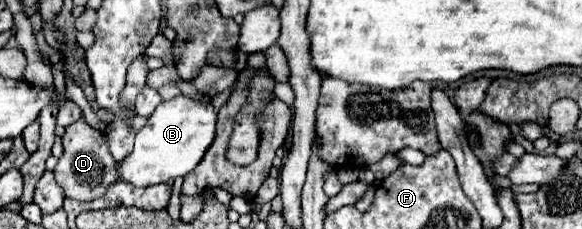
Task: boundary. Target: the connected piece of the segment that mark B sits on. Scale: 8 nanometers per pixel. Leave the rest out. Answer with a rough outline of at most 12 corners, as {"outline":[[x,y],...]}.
{"outline":[[213,95],[161,101],[119,175],[185,177],[215,139]]}

